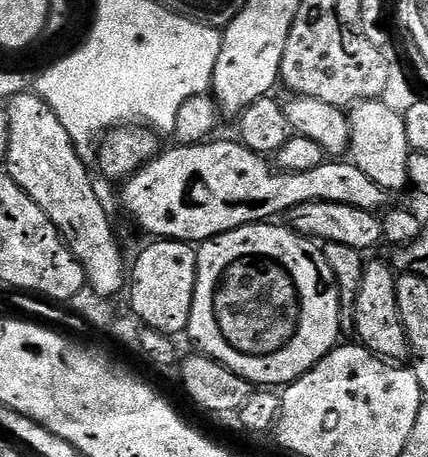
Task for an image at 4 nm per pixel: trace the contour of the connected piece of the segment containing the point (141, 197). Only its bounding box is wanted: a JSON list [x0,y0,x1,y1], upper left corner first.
[120,139,390,245]

